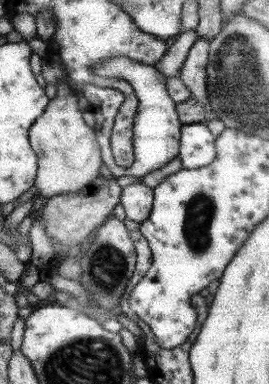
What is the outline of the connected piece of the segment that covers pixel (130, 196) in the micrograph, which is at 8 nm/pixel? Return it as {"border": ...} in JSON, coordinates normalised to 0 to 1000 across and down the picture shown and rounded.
{"border":[[[532,471],[472,482],[454,492],[450,536],[468,565],[494,578],[543,578],[572,531],[572,492]]]}

